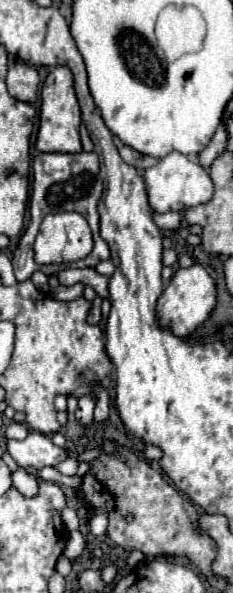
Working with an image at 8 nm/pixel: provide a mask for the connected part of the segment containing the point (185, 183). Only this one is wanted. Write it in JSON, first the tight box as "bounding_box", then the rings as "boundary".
{"bounding_box":[143,152,213,212],"boundary":[[[171,152],[163,160],[157,162],[157,166],[149,168],[143,172],[143,180],[147,186],[147,196],[149,196],[149,206],[155,212],[185,212],[193,206],[209,202],[213,198],[213,182],[209,174],[201,168],[199,162],[193,162],[185,154]]]}

